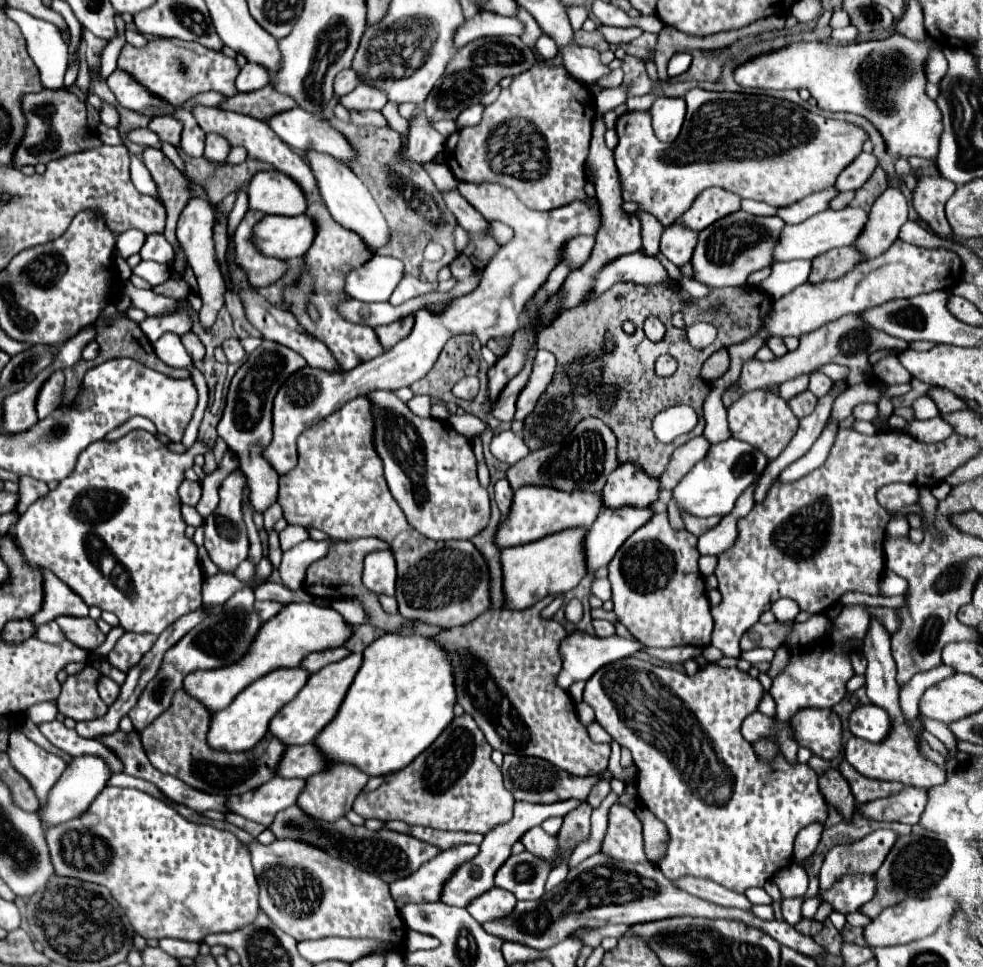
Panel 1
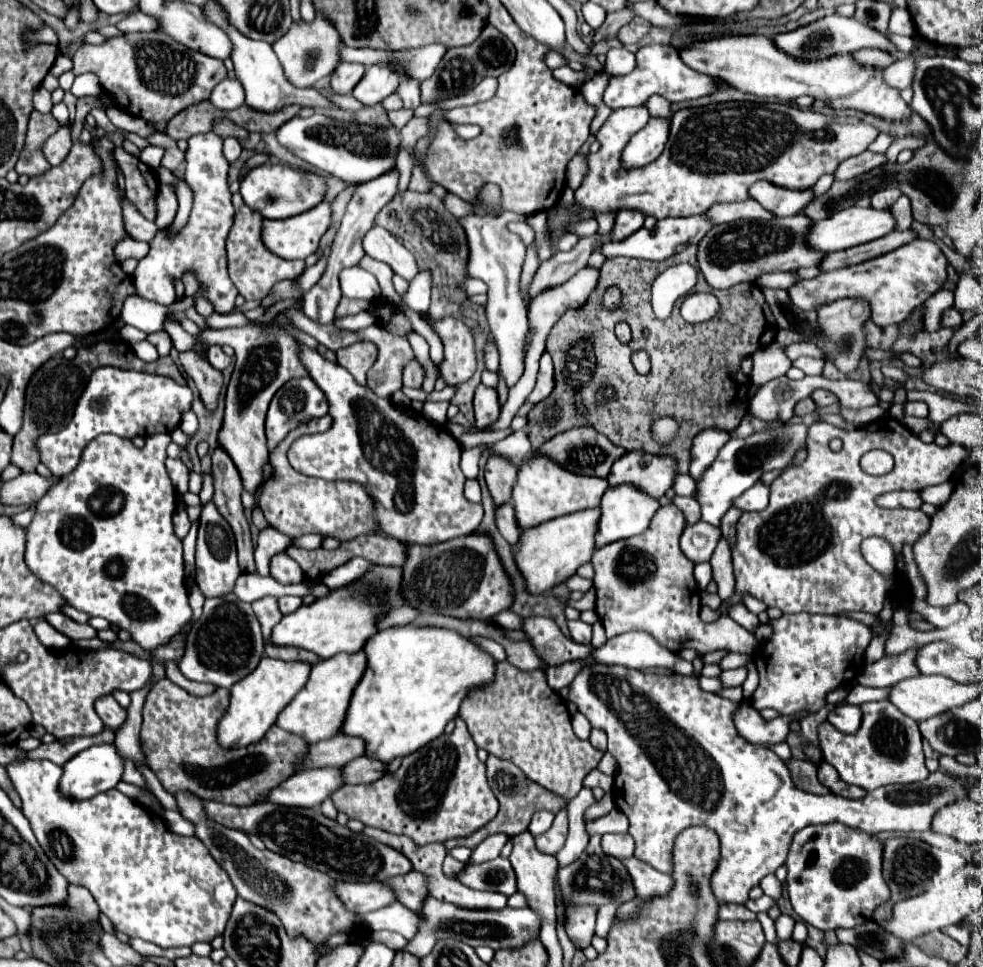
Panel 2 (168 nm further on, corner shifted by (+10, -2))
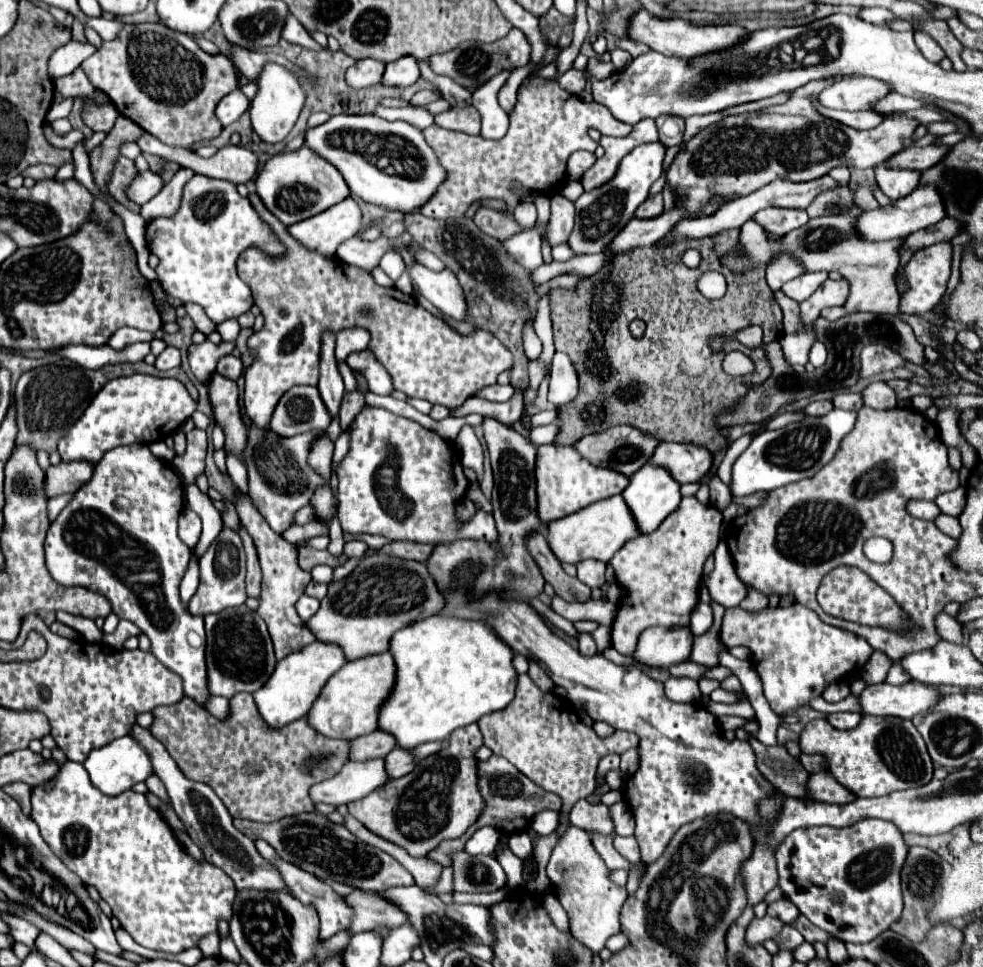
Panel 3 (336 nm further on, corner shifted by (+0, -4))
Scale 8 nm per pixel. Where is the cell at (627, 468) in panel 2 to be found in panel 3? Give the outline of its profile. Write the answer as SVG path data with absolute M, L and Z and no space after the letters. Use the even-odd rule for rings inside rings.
M661 443L649 463L669 469L679 483L693 483L701 481L709 473L713 465L713 453L701 449L699 445Z

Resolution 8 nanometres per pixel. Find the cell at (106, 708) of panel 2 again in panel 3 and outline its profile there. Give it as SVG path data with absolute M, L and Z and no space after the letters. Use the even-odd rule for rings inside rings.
M133 725L131 737L137 737L137 741L141 741L141 745L147 749L147 753L153 759L153 769L159 775L159 779L165 783L171 805L177 813L177 817L183 821L189 837L193 841L197 841L199 849L203 851L205 859L211 865L221 867L235 883L237 889L273 889L273 891L287 891L287 887L283 885L283 879L279 877L277 869L265 861L257 849L255 843L245 837L241 831L237 831L231 823L231 815L227 813L225 805L221 805L221 799L217 799L217 795L213 793L211 787L207 787L205 783L195 783L189 781L181 769L177 767L177 763L171 759L171 755L167 753L167 749L163 747L163 743L159 743L147 729Z

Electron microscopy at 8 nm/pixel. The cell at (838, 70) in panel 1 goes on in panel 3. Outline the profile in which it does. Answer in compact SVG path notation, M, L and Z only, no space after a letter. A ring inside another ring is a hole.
M639 9L637 13L633 13L633 17L629 19L629 29L627 29L627 37L631 41L645 43L647 47L663 55L683 57L683 59L693 59L697 55L707 55L713 51L729 49L731 45L739 43L745 35L747 35L747 29L739 25L693 25L691 21L679 19L679 17L659 19L651 15L647 9Z

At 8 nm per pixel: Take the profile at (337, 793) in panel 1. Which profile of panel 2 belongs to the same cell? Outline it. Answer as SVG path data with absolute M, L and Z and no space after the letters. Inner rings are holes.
M357 757L351 763L343 765L339 771L343 775L343 785L357 785L357 783L373 783L385 775L385 763L375 759Z

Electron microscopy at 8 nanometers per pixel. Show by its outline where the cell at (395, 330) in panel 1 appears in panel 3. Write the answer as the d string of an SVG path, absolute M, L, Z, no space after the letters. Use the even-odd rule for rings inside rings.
M355 375L359 381L359 391L355 393L345 393L343 403L341 403L341 411L339 411L339 423L341 423L341 431L347 431L347 427L353 423L353 417L357 417L357 413L363 409L365 405L365 395L363 391L367 391L367 383L361 375Z

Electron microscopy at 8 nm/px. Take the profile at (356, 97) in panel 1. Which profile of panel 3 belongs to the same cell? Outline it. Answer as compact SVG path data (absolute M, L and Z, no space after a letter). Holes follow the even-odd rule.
M401 57L393 63L387 63L385 75L383 75L383 85L397 85L397 87L407 87L413 85L419 79L419 69L417 69L417 59L413 57Z

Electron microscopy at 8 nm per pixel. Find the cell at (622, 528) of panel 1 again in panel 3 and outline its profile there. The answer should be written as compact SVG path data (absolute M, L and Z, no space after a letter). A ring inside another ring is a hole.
M647 463L643 469L639 469L635 475L631 475L629 485L623 491L623 497L629 505L629 509L633 511L633 517L643 533L653 533L661 525L661 521L679 507L679 503L681 503L679 487L681 485L673 479L673 475L667 469L657 467L653 463Z

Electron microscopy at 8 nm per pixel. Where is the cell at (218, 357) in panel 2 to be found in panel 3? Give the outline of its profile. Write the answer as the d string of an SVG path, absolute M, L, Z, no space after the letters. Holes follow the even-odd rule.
M227 355L217 363L217 373L231 379L231 381L237 381L241 377L241 373L243 373L243 363L235 355Z

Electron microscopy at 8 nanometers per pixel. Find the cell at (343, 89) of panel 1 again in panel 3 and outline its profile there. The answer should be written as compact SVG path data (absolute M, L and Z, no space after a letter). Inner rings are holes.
M359 59L353 67L349 67L347 83L353 89L371 87L371 85L377 85L381 81L383 71L385 71L385 63L381 63L377 59Z

